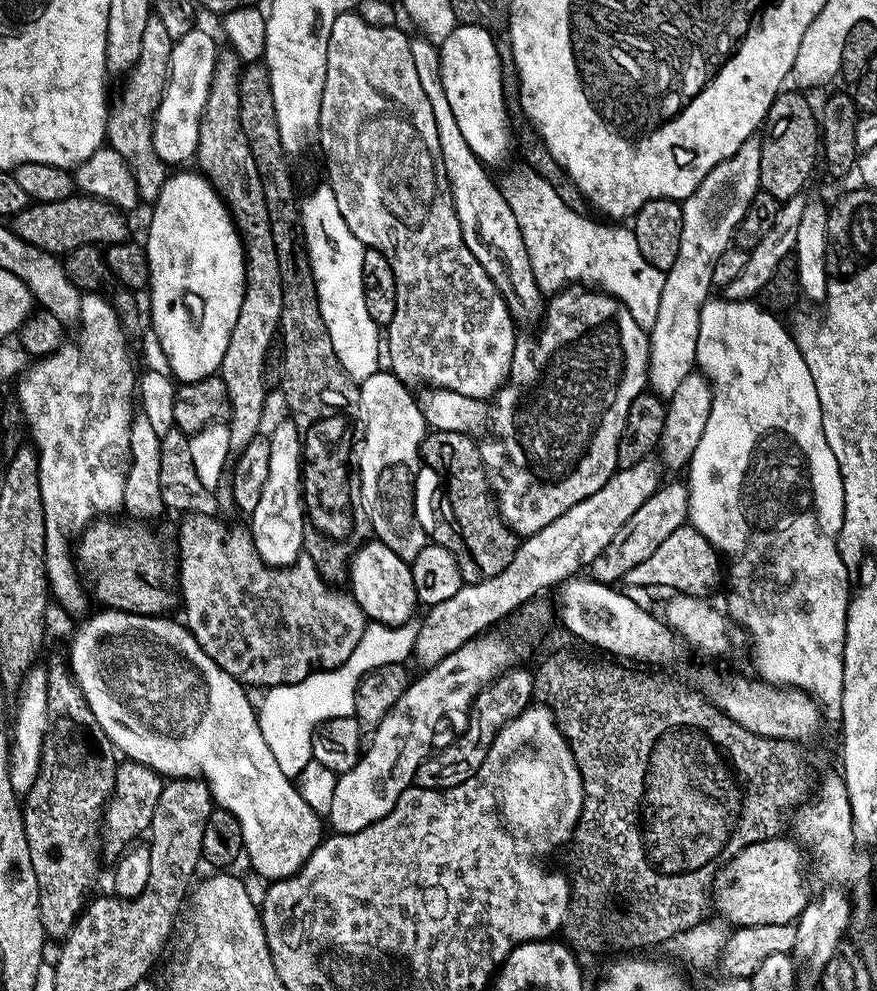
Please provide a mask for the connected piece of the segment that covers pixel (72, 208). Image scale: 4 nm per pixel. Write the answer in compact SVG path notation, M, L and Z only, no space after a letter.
M73 194L54 202L29 203L27 208L11 217L10 227L18 238L33 244L43 252L67 254L78 246L107 246L122 242L129 235L124 225L125 213L104 200L83 194Z

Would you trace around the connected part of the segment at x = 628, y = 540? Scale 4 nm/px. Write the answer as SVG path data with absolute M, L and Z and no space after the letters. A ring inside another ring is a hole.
M661 483L656 492L650 494L650 498L646 498L646 502L642 502L642 506L638 506L638 510L634 510L634 514L630 514L630 522L626 522L626 526L622 526L622 530L618 530L618 534L614 534L610 546L606 546L606 550L602 550L602 554L598 554L598 558L594 558L591 565L596 571L594 579L599 584L610 585L623 581L627 572L634 570L634 566L638 566L638 562L646 562L646 558L650 558L650 554L654 554L654 550L658 550L658 546L662 542L666 542L666 538L670 538L670 534L674 534L674 530L685 527L687 520L687 483Z

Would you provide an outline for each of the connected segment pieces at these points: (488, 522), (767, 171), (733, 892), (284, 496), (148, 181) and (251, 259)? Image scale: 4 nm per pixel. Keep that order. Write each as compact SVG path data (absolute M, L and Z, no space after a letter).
M429 431L420 443L420 452L432 452L432 448L444 448L444 452L452 452L452 508L456 508L456 520L460 520L460 528L464 528L464 540L468 540L468 548L476 552L476 560L480 560L480 572L484 576L494 578L502 574L502 570L514 558L518 537L509 530L500 513L496 511L494 497L488 487L488 479L480 463L477 441L463 432Z
M782 90L776 97L774 98L774 102L768 108L768 118L764 121L762 125L762 136L764 132L764 140L761 139L759 141L760 146L760 187L763 191L770 193L774 199L779 200L781 202L789 200L790 198L794 198L795 196L801 195L805 190L804 183L807 182L808 179L812 176L812 171L816 168L816 158L818 162L818 157L822 152L822 143L821 143L821 129L818 123L818 112L817 109L812 109L812 104L807 100L806 97L803 96L805 94L803 91L795 90L796 92L788 92L789 90Z
M795 839L763 840L754 846L741 848L740 853L727 861L716 873L714 908L736 928L791 924L807 906L810 893L804 881L806 852Z
M285 422L277 426L268 436L270 442L270 474L266 474L266 486L258 506L250 514L250 531L258 554L265 564L274 568L287 568L302 554L305 547L304 529L306 513L302 499L302 461L300 459L300 437L296 425Z
M153 14L149 17L146 30L142 33L142 52L138 54L138 62L134 62L132 71L127 73L124 93L117 104L115 101L111 105L108 114L107 147L113 148L125 159L136 180L139 199L144 202L155 201L166 179L166 165L152 149L152 117L168 82L168 59L173 43L157 16Z
M217 51L194 157L195 163L200 163L199 171L208 177L227 204L244 244L242 310L238 310L238 322L234 322L230 346L226 346L226 358L222 358L218 373L229 395L231 411L226 423L230 430L230 450L233 454L243 450L261 431L260 419L264 416L264 359L268 356L272 339L277 339L282 314L282 274L278 274L278 254L274 250L274 234L270 234L270 214L266 214L266 198L262 198L262 182L258 178L246 134L242 134L238 106L241 71L242 62L235 52Z

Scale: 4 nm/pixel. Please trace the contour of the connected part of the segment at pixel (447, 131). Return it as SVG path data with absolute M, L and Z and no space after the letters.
M417 36L411 39L411 54L418 80L434 113L439 149L442 150L444 170L451 187L463 241L466 242L467 249L474 255L475 260L486 270L490 280L494 282L495 288L507 304L513 321L522 326L537 325L543 319L546 298L537 284L537 279L534 278L521 227L518 226L518 220L506 202L501 187L494 184L488 174L489 169L467 145L466 138L463 137L462 130L454 119L454 112L442 87L439 49L423 36Z

